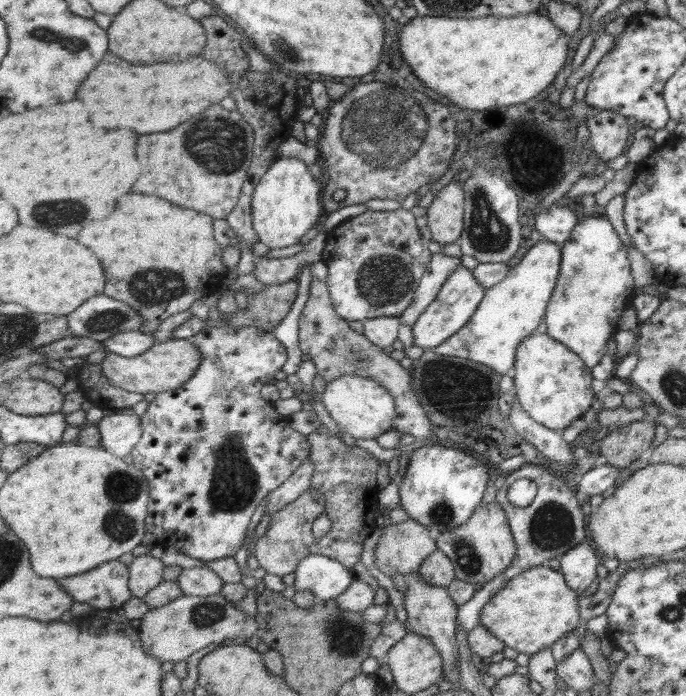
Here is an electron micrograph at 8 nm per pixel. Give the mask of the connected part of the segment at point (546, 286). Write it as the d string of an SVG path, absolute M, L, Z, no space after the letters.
M548 239L531 246L523 259L516 266L510 267L510 274L502 282L488 288L470 322L447 338L446 342L435 346L434 352L486 364L502 376L511 373L516 362L516 348L524 338L537 333L536 328L546 314L560 274L561 258L560 247Z

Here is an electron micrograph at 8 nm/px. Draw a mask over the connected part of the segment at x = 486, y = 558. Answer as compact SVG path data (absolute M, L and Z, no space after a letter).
M482 504L475 509L468 523L435 538L436 548L452 562L455 579L472 583L476 590L502 575L514 561L517 547L507 517L498 504Z

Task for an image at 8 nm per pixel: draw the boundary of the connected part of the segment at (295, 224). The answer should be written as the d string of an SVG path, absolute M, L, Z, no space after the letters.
M298 158L276 159L264 172L252 192L252 226L260 242L272 248L284 248L300 242L300 238L316 226L325 211L321 197L323 183L314 179L308 165Z

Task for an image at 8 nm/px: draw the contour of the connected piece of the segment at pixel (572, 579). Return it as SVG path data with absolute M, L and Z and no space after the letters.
M585 541L566 552L560 561L560 573L566 578L567 584L582 595L596 577L599 566L598 554L594 545Z

